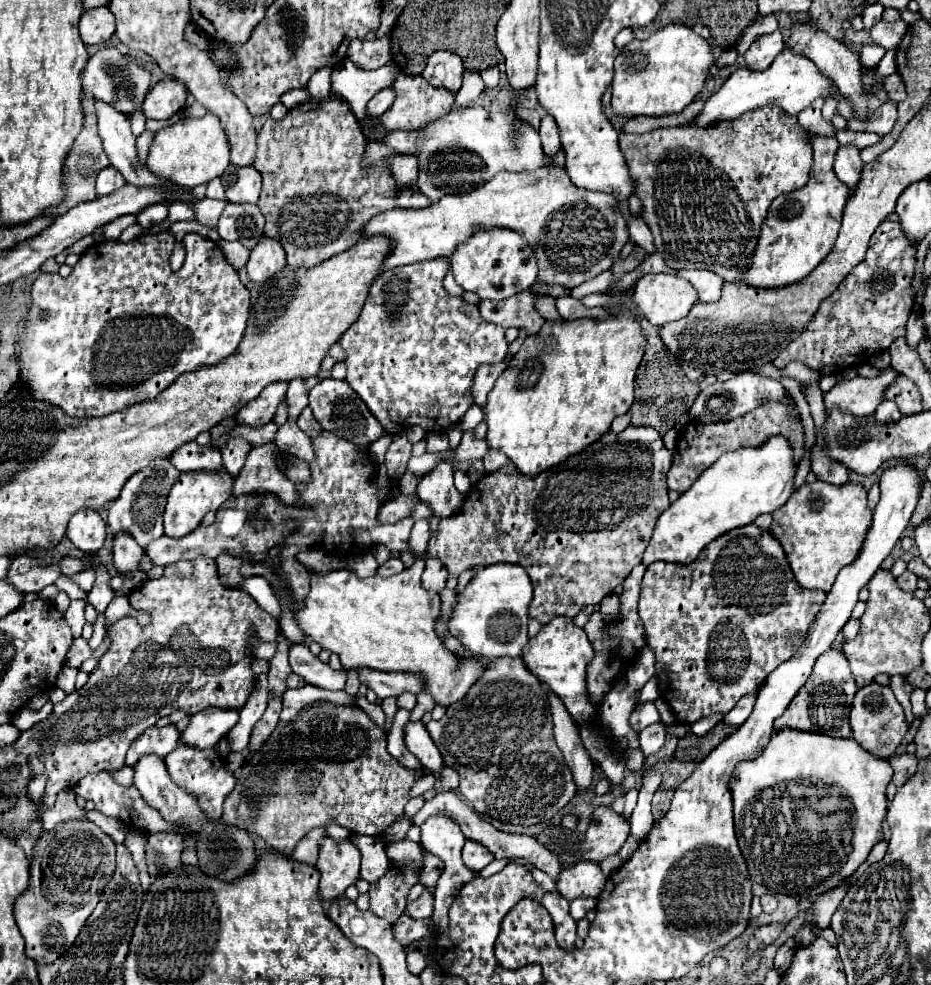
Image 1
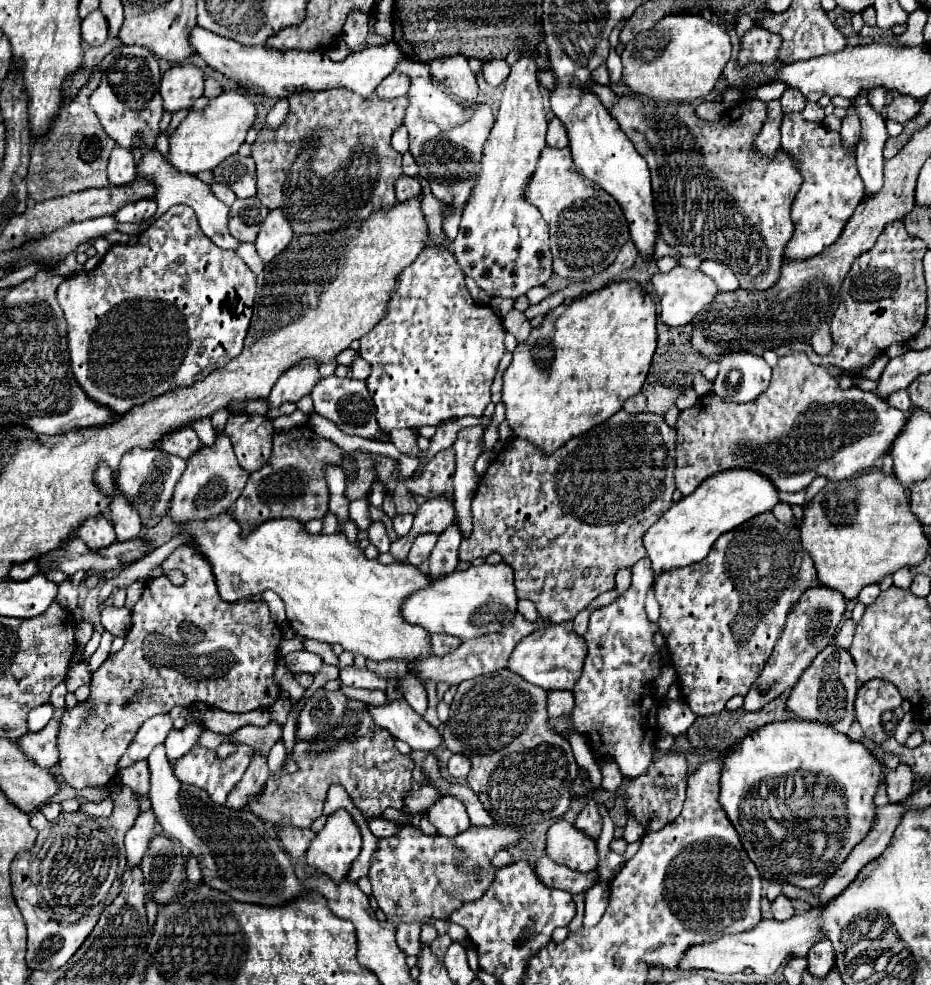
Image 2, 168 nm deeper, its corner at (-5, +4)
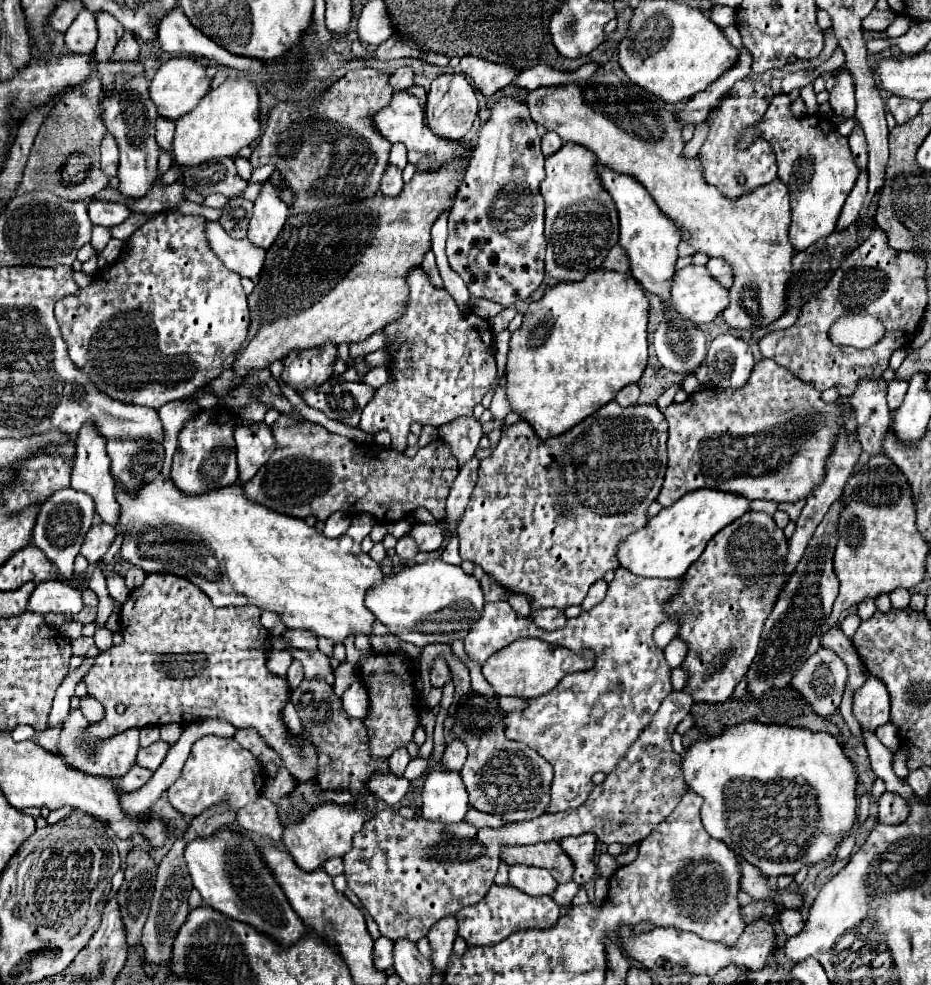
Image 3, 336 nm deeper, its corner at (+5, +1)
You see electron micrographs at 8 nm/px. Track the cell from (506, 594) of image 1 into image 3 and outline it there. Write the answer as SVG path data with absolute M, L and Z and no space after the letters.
M442 559L410 565L404 571L392 573L378 587L372 587L366 597L366 607L384 623L390 633L418 647L428 643L452 643L464 639L472 623L482 617L484 589L474 575L444 563Z

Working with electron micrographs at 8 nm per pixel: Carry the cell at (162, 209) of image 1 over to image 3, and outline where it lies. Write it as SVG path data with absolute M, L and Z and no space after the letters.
M90 201L88 203L90 221L102 227L116 227L130 217L130 209L122 207L122 203L106 203L106 201Z

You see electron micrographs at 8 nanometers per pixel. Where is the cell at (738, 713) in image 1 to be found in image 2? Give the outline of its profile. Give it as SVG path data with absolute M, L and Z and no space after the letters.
M816 580L816 588L810 588L808 592L804 592L804 596L800 596L800 604L796 604L796 608L788 612L784 632L780 640L776 642L774 652L770 654L764 670L754 680L750 692L744 698L744 708L748 712L762 710L768 702L776 700L778 696L782 696L786 690L790 690L798 682L798 676L812 664L816 654L822 652L822 648L826 648L832 642L842 622L844 610L846 610L844 596L824 588L824 584L820 584L818 580Z

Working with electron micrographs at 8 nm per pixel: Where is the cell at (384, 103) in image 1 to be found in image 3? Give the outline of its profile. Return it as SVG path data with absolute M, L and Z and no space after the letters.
M402 67L402 69L398 69L398 71L394 71L394 73L390 75L388 83L390 83L390 87L392 87L394 91L402 91L402 89L414 85L412 79L414 79L414 71L412 71L410 67Z

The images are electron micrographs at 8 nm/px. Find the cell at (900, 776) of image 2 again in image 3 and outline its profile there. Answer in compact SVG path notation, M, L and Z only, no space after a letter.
M882 793L880 799L878 799L878 811L880 811L880 817L882 823L900 823L908 817L908 811L906 811L906 801L898 795L898 793Z

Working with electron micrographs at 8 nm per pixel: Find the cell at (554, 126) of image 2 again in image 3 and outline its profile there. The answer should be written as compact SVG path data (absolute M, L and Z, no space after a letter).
M546 131L542 137L542 153L552 155L562 147L562 139L554 131Z

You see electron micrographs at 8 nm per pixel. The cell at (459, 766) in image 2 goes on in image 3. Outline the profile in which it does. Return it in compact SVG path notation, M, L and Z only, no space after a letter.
M454 739L452 743L448 743L444 755L442 755L442 765L448 769L448 771L460 771L464 761L466 761L466 745L460 741L460 739Z

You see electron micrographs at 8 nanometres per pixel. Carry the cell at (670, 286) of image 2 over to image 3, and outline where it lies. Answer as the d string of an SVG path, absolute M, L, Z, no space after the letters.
M688 265L674 273L666 303L672 313L678 313L694 323L708 323L724 311L726 303L728 291L708 275L706 267Z

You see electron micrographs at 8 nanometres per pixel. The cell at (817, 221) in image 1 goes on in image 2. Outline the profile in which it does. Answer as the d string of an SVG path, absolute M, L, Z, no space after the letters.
M784 114L782 150L786 150L802 172L802 188L792 204L794 236L786 246L786 260L806 260L828 248L842 232L844 224L864 198L854 152L844 148L840 134L830 132L824 124L808 122L802 114Z

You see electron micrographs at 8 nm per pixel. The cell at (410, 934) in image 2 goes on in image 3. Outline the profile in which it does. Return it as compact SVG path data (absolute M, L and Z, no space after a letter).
M386 937L376 939L376 945L374 945L374 963L376 963L376 967L380 967L380 969L392 967L392 961L394 961L392 957L394 957L394 941L390 941Z

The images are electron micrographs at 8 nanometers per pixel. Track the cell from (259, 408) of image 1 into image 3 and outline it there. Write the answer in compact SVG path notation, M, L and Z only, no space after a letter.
M326 347L314 349L314 351L292 351L284 359L284 369L282 369L282 381L292 387L294 391L306 391L306 389L316 389L324 381L330 379L332 365L338 357L336 347Z

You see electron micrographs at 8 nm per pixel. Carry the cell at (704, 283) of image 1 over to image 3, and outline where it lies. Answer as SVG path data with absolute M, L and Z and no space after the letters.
M710 259L706 263L706 269L710 271L710 275L714 279L718 279L718 283L722 283L722 287L730 287L732 283L732 271L730 271L730 265L724 261L724 259Z

